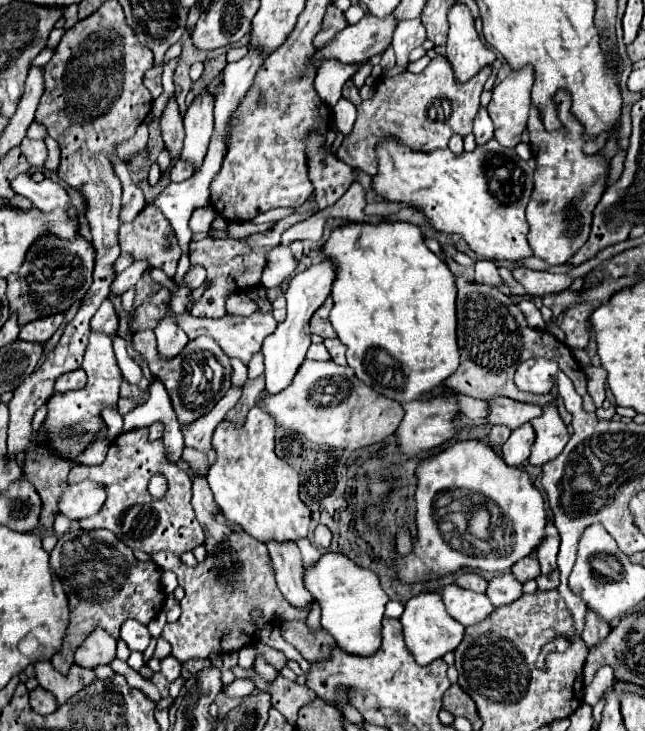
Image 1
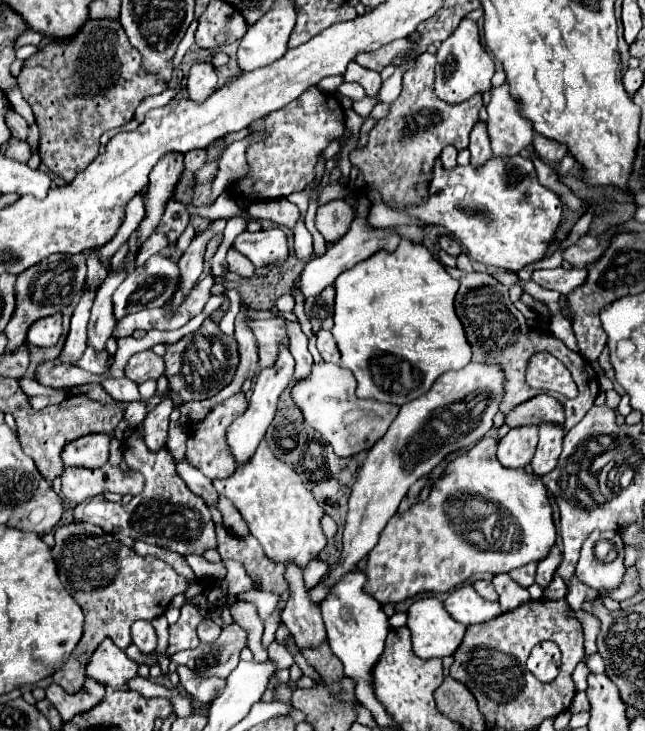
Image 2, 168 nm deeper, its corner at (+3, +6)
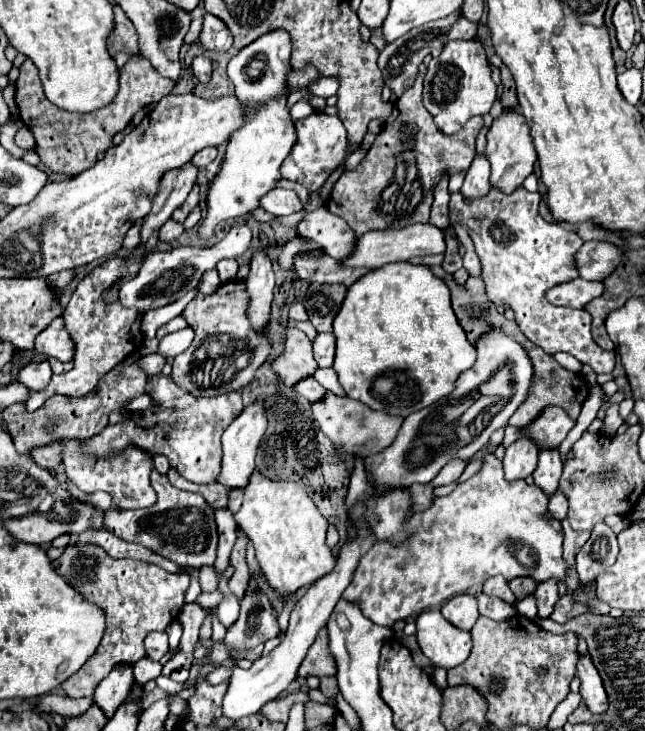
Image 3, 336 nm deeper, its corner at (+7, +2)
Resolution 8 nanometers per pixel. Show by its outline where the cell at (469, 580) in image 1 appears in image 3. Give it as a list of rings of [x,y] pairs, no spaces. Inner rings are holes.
[[[483,592],[477,594],[477,602],[479,602],[479,614],[491,620],[509,620],[515,614],[513,606],[509,606],[501,598],[495,598]]]

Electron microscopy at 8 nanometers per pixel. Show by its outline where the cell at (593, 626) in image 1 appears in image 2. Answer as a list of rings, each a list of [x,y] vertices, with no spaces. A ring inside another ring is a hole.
[[[575,574],[571,576],[571,582],[569,582],[569,594],[567,594],[567,604],[573,608],[573,610],[581,610],[581,604],[585,602],[585,600],[595,600],[597,598],[597,592],[591,588],[591,586],[587,586],[587,584],[583,584]]]

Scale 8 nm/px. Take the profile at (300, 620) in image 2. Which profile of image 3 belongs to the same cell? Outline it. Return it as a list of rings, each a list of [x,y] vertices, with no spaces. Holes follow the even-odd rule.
[[[323,628],[323,630],[319,630],[311,648],[307,650],[307,656],[301,662],[297,674],[303,676],[303,678],[309,676],[309,674],[321,678],[321,676],[335,676],[335,672],[337,672],[335,660],[327,650],[327,630]]]

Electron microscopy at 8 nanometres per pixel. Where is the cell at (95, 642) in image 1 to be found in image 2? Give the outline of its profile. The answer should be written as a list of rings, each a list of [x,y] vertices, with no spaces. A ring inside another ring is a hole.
[[[107,638],[91,656],[87,676],[113,690],[125,690],[125,684],[137,676],[137,664]]]

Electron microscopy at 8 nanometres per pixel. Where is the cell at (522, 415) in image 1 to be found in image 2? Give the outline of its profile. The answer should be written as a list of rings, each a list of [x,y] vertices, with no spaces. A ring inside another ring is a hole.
[[[539,394],[539,396],[531,398],[531,402],[523,402],[523,406],[517,406],[505,418],[505,424],[509,428],[531,426],[531,424],[539,426],[543,422],[551,422],[551,424],[559,424],[559,426],[563,426],[563,422],[565,422],[563,404],[547,394]]]

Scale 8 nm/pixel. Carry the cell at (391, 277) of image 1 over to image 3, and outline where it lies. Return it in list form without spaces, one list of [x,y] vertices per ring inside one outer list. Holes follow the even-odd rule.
[[[393,262],[355,280],[347,288],[343,306],[333,320],[333,334],[337,338],[333,368],[337,370],[347,396],[361,400],[373,410],[383,410],[403,418],[447,396],[455,388],[453,384],[457,376],[471,368],[477,358],[475,348],[467,342],[467,336],[451,310],[447,284],[423,264]]]

